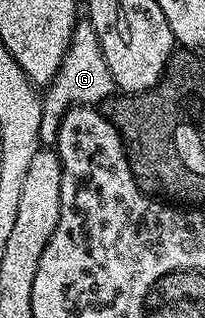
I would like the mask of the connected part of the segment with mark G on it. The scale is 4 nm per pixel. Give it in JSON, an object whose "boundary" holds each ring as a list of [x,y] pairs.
{"boundary":[[[90,22],[76,23],[74,30],[71,31],[71,41],[65,58],[54,80],[46,85],[45,95],[42,97],[40,141],[47,146],[54,145],[55,138],[59,135],[59,124],[70,108],[102,105],[103,101],[115,91],[115,79],[113,74],[109,74],[109,66],[105,62],[105,54],[101,50],[93,26]]]}

